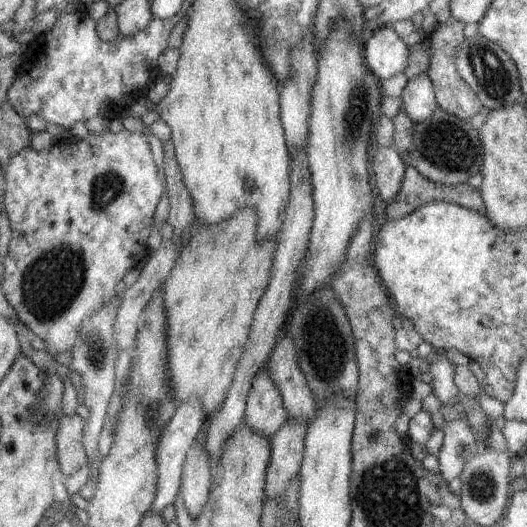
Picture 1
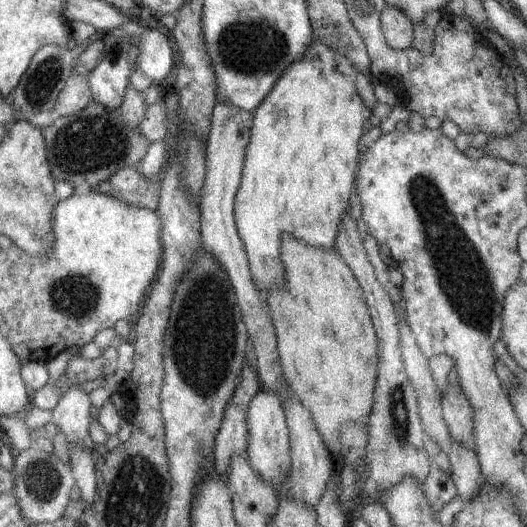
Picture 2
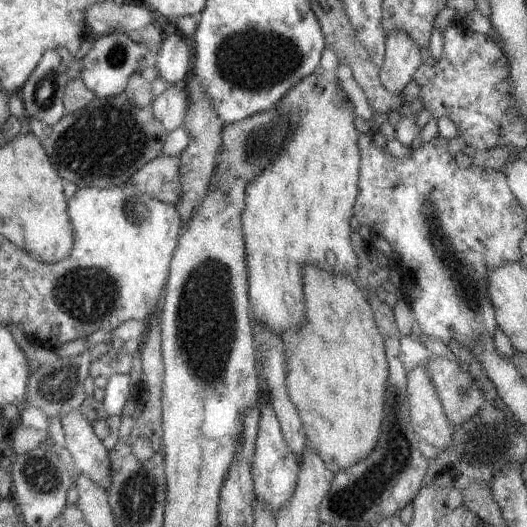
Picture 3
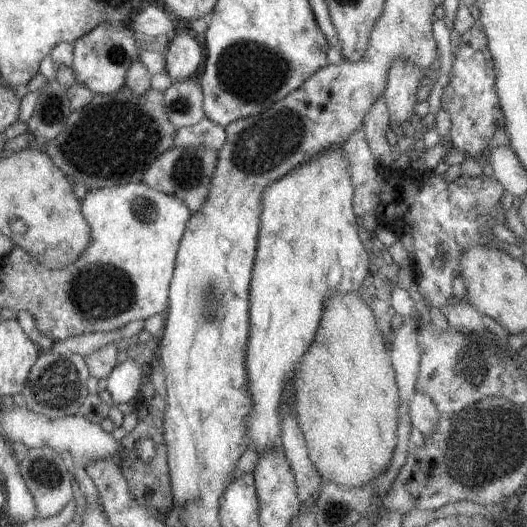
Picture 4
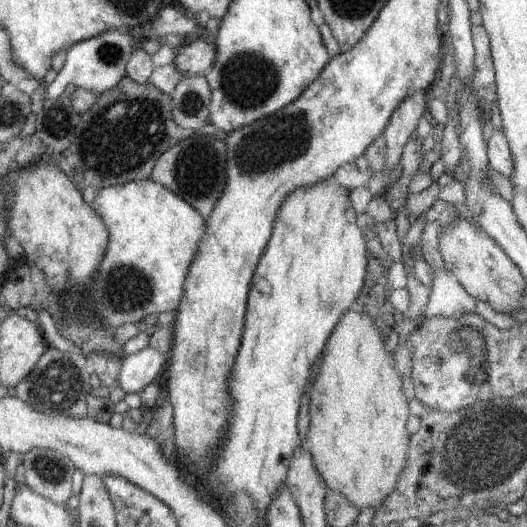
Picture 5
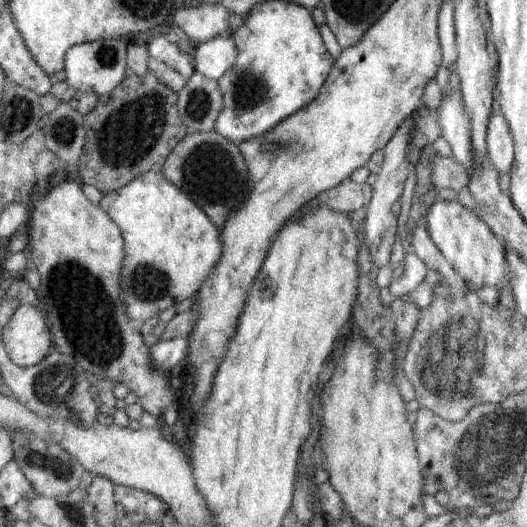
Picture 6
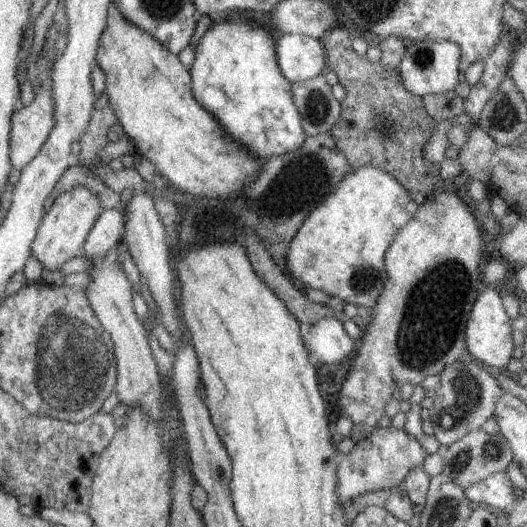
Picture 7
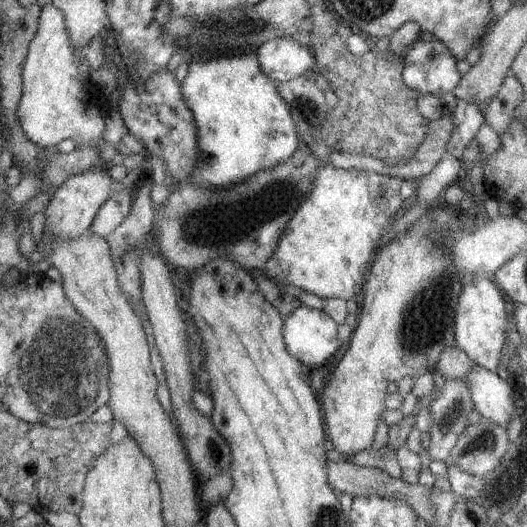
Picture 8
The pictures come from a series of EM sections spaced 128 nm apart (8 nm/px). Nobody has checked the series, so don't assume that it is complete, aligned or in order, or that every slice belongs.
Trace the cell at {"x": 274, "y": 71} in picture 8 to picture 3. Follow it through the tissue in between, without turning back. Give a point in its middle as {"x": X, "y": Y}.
{"x": 173, "y": 61}

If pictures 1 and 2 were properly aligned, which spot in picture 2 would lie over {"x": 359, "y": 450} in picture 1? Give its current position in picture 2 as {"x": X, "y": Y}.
{"x": 167, "y": 450}

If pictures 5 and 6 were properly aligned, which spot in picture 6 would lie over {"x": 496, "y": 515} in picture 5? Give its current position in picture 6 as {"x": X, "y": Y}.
{"x": 496, "y": 515}

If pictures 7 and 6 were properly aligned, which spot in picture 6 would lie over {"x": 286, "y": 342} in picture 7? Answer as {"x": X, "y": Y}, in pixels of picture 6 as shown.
{"x": 240, "y": 342}

